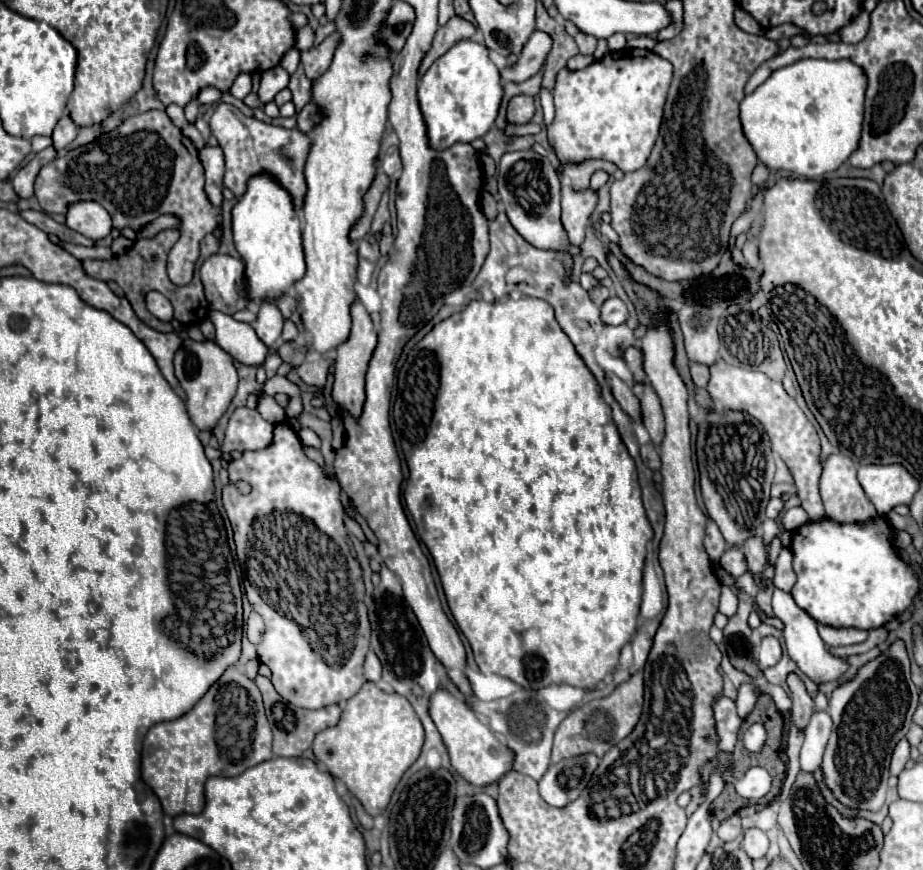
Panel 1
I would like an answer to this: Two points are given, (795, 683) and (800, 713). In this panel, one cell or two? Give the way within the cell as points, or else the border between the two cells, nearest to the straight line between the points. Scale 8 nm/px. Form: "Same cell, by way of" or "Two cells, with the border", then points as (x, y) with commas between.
Same cell, by way of (797, 698)

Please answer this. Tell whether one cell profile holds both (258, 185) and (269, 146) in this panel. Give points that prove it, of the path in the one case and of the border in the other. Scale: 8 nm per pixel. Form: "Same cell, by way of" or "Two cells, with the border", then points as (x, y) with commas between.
Two cells, with the border (237, 198), (245, 193), (247, 182), (253, 176), (268, 172), (290, 192), (290, 195), (293, 196), (295, 208), (301, 211)

